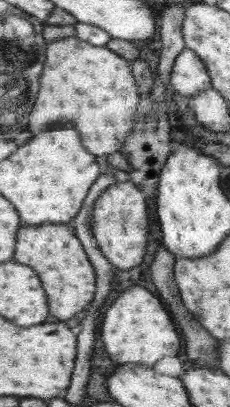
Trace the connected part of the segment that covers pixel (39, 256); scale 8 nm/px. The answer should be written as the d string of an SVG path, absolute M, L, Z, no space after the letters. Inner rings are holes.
M65 223L45 224L45 226L27 226L19 232L19 248L17 260L23 264L31 264L47 284L47 292L51 296L51 314L61 320L71 320L83 312L97 294L97 270L85 252L85 246L75 232Z

